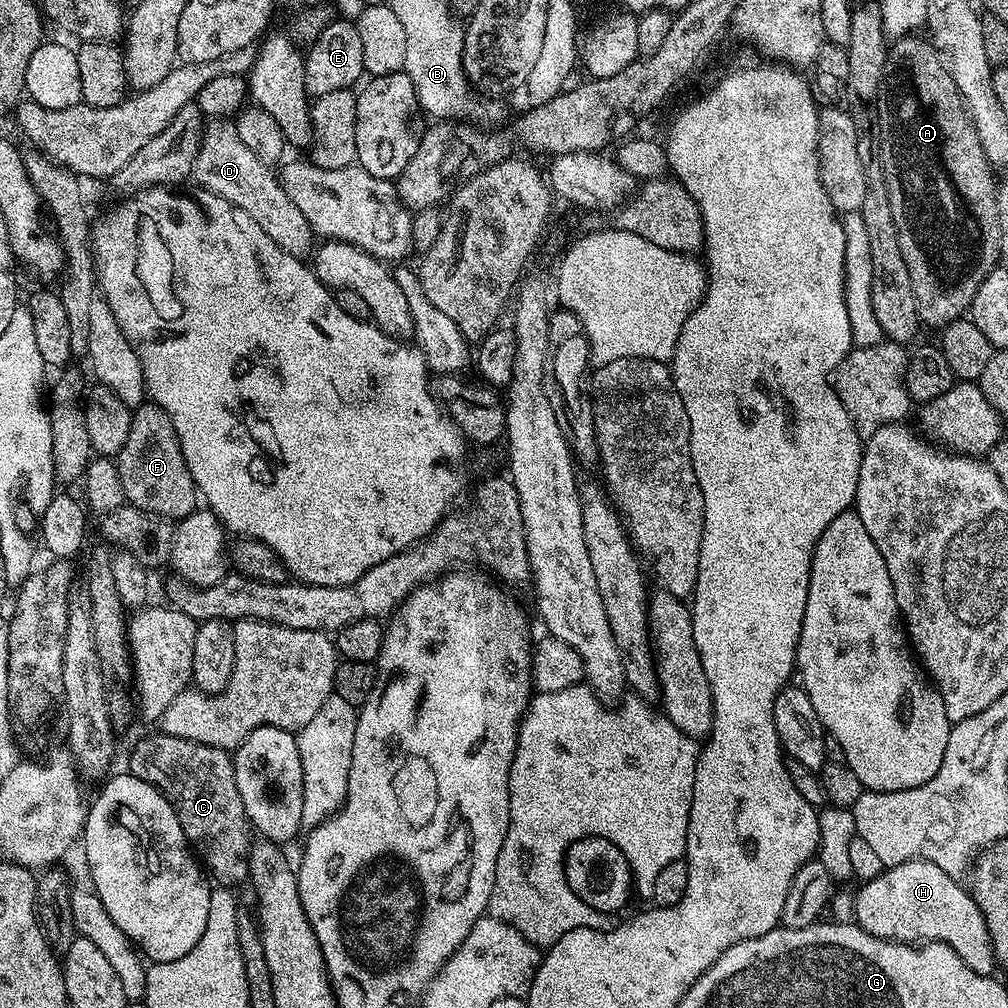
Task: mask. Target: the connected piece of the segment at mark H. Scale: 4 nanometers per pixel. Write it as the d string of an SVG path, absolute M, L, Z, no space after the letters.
M907 860L885 867L879 876L859 885L861 888L856 896L855 923L883 940L898 940L901 944L913 946L921 942L945 944L956 951L958 958L962 958L970 970L983 976L992 976L995 968L998 968L998 961L990 942L990 930L986 930L986 918L982 918L982 910L978 910L971 891L960 883L957 877L946 874L942 866L934 866L934 862L925 860Z

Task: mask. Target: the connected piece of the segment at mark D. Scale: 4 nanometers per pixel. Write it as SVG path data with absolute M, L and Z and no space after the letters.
M216 118L205 127L192 170L194 180L200 183L199 187L203 191L213 192L215 196L226 198L226 202L246 210L246 214L250 214L250 218L254 218L254 222L262 226L262 230L266 230L266 234L270 234L270 238L274 238L274 242L282 246L286 254L301 258L313 255L314 233L310 222L306 222L302 210L290 202L288 189L281 181L280 184L276 181L272 173L275 171L263 164L248 149L246 142L238 138L238 130L231 119Z

